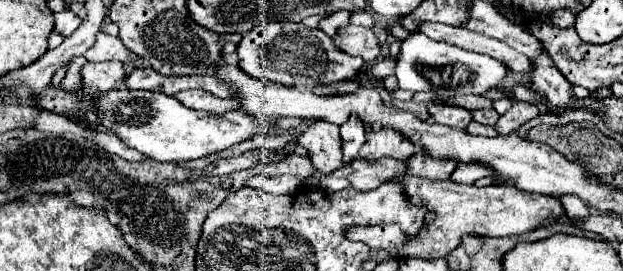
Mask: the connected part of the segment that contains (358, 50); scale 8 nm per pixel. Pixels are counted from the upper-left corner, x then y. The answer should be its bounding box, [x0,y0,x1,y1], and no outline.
[334,24,382,62]

